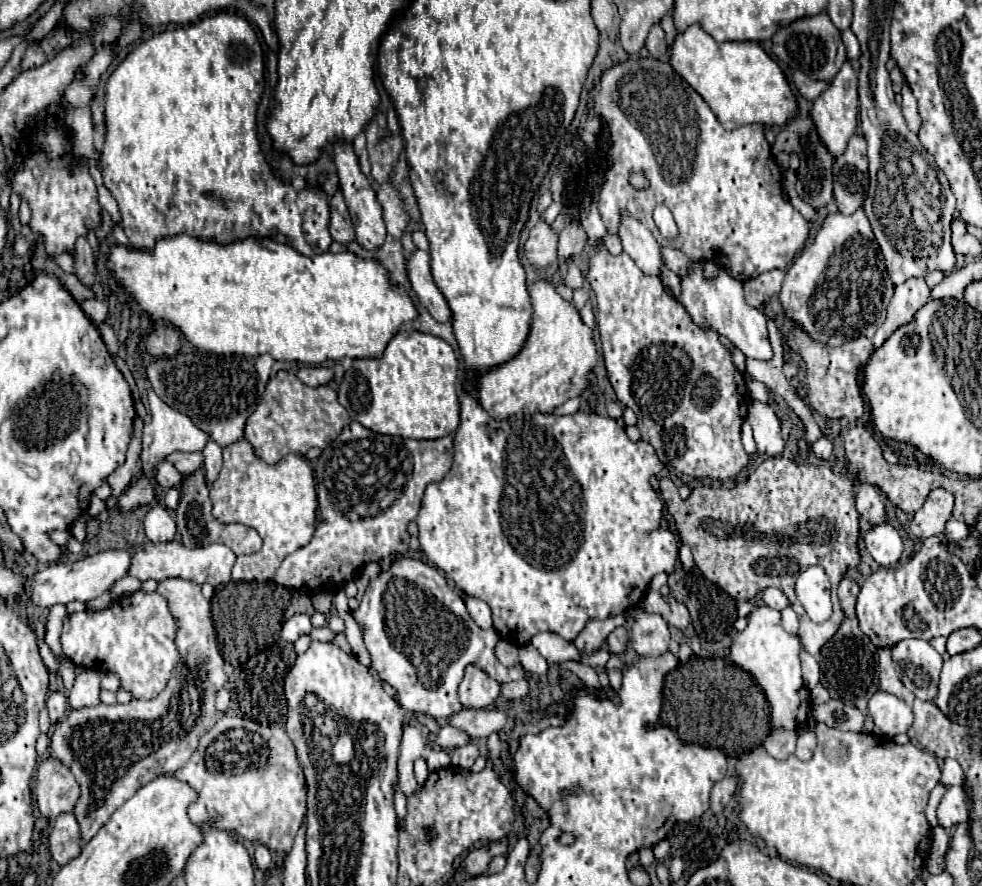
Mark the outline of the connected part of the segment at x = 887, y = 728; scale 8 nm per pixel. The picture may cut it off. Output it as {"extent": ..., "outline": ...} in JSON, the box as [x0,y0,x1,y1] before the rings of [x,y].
{"extent":[868,691,914,737],"outline":[[[886,691],[874,693],[874,697],[868,701],[868,713],[884,737],[906,733],[914,719],[912,709],[902,699]]]}

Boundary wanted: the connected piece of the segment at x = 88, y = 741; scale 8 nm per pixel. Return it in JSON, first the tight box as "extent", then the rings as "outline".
{"extent":[50,577,228,845],"outline":[[[178,577],[160,581],[156,591],[168,601],[168,609],[178,627],[176,645],[182,655],[182,661],[186,663],[180,663],[178,669],[174,669],[166,689],[158,697],[150,701],[132,699],[126,705],[118,705],[118,703],[116,705],[94,705],[94,707],[82,707],[82,709],[70,711],[66,717],[62,717],[56,723],[54,733],[50,737],[50,755],[60,759],[74,773],[80,785],[80,791],[82,791],[74,807],[74,815],[80,825],[82,845],[86,845],[100,831],[100,827],[110,819],[110,815],[128,797],[132,797],[142,785],[156,779],[156,775],[162,771],[174,771],[182,767],[188,761],[190,753],[194,753],[194,749],[198,747],[198,739],[208,729],[214,727],[216,717],[218,717],[216,707],[214,707],[214,697],[216,697],[216,691],[226,685],[228,677],[222,669],[224,659],[220,657],[216,649],[216,631],[212,625],[210,601],[202,595],[196,583],[178,579]]]}

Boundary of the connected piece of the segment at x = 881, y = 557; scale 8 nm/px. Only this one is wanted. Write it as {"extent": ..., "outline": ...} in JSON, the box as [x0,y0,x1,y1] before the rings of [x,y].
{"extent":[864,519,902,565],"outline":[[[888,519],[864,533],[864,545],[878,565],[896,565],[902,555],[902,539]]]}

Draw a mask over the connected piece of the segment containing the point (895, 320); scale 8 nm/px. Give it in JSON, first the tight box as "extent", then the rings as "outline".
{"extent":[872,277,930,348],"outline":[[[914,277],[914,279],[908,279],[902,285],[898,285],[894,289],[894,297],[888,305],[886,321],[872,338],[874,347],[879,348],[892,335],[894,329],[898,329],[904,323],[910,323],[914,313],[928,301],[928,295],[930,295],[930,289],[928,289],[924,277]]]}

